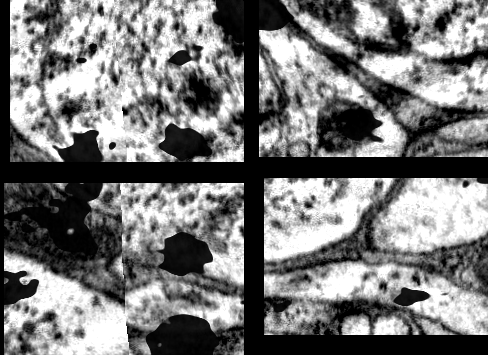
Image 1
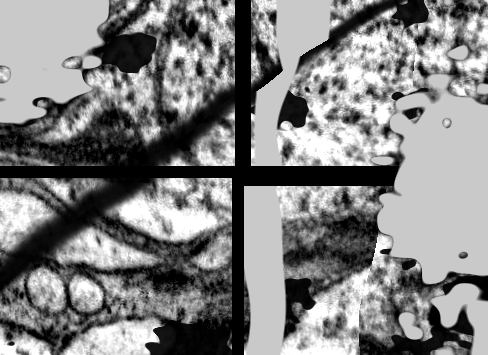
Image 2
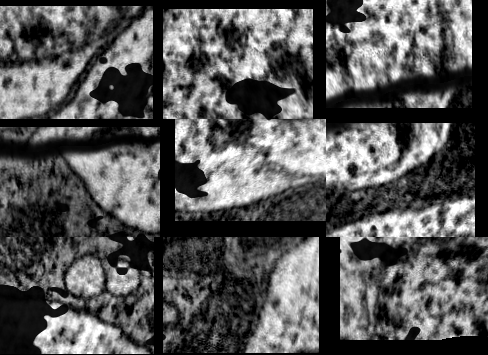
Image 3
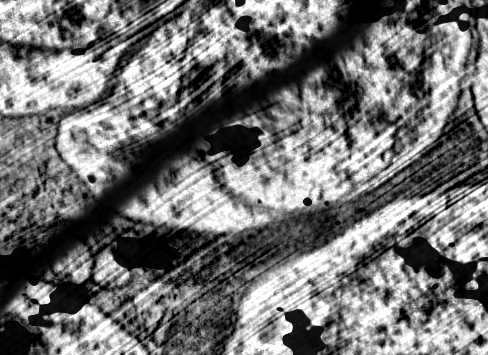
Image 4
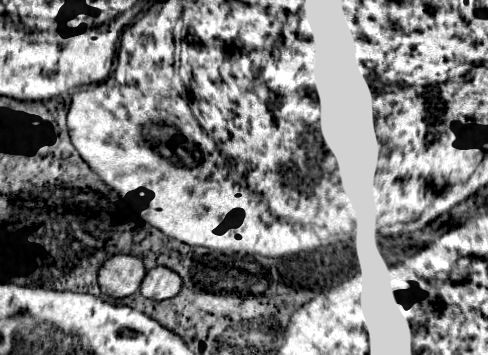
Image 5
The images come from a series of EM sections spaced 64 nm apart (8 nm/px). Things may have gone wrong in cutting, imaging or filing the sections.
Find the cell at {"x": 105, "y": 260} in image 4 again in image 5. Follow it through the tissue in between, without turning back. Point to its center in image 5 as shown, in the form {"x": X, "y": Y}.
{"x": 160, "y": 284}

